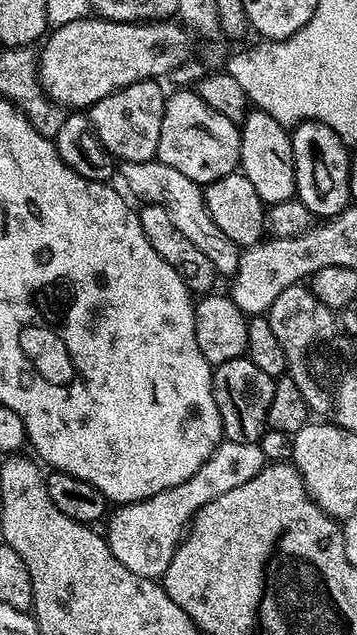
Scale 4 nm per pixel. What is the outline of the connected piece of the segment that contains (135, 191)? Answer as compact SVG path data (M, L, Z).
M156 158L143 163L124 161L120 165L119 174L120 176L122 174L133 195L141 198L144 203L160 204L167 210L171 222L187 238L190 238L191 242L195 243L195 246L198 246L199 250L207 255L207 258L211 259L218 275L231 276L238 268L240 247L231 242L231 238L228 238L227 234L220 230L219 226L216 226L215 222L212 221L211 216L207 214L202 187L196 184L193 179L187 178L179 170L172 169L171 166Z

